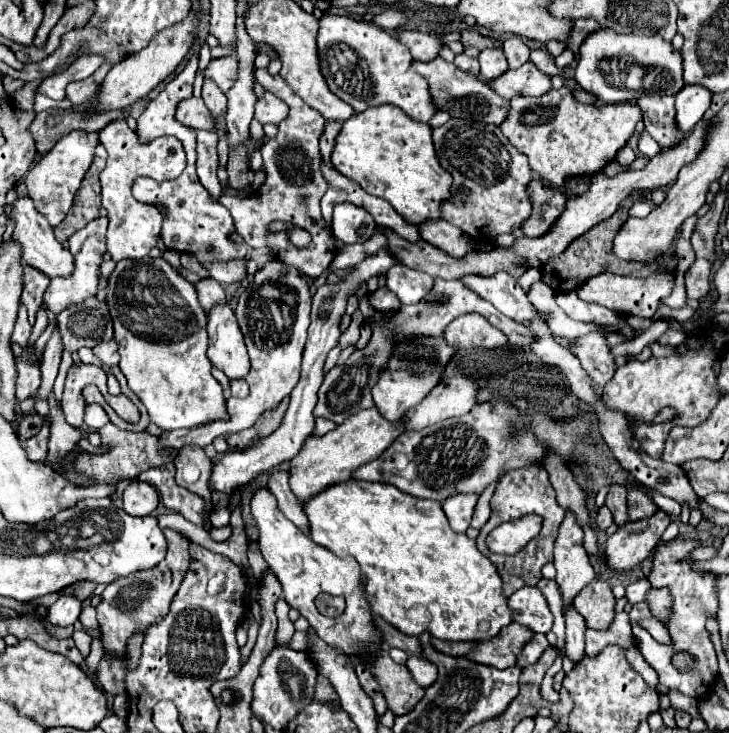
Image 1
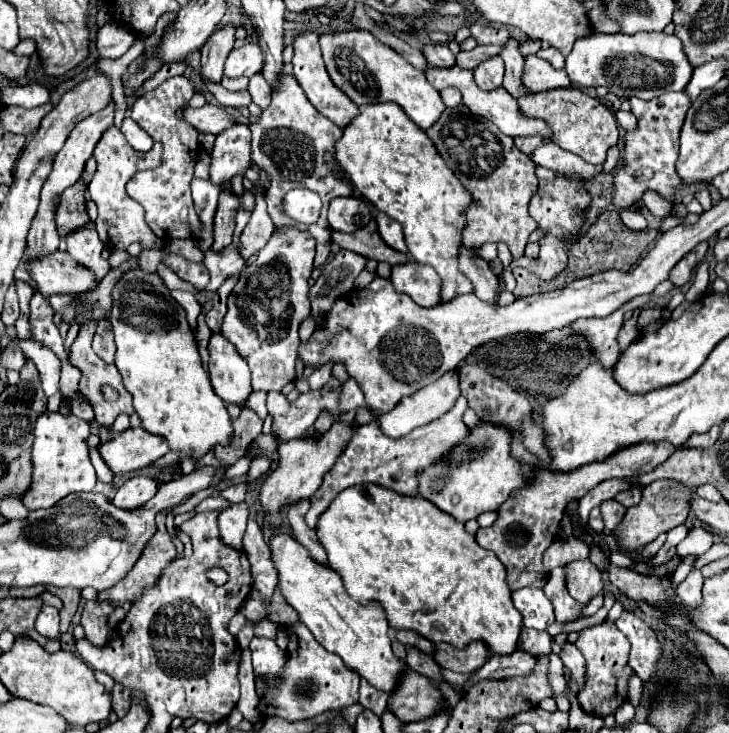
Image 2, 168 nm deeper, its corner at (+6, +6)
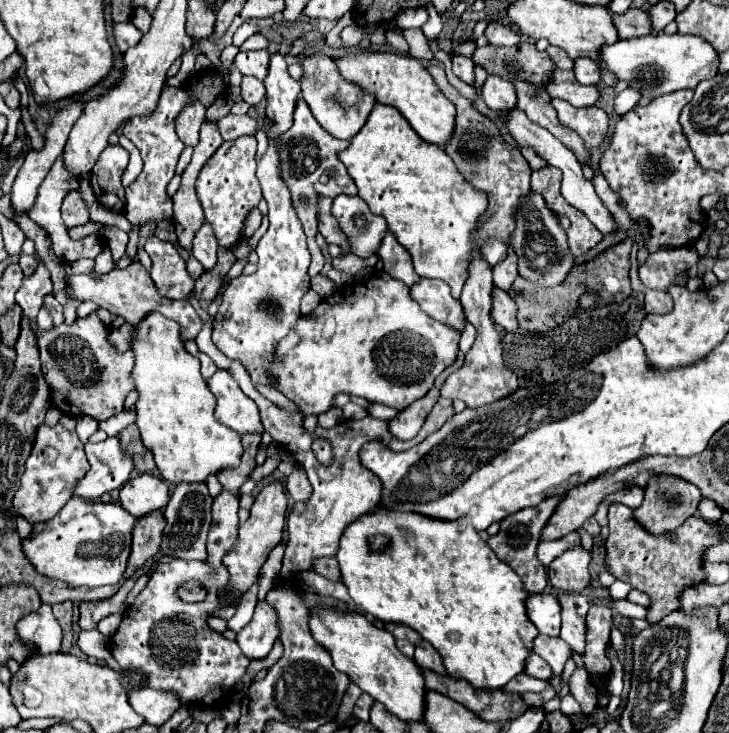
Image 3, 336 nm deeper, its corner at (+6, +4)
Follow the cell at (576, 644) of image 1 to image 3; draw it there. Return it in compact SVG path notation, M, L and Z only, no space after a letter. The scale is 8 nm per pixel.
M576 668L574 670L574 674L568 680L568 692L580 702L582 712L586 716L594 714L594 708L598 704L598 692L596 692L596 688L592 688L592 682L590 682L590 676L588 676L586 668Z

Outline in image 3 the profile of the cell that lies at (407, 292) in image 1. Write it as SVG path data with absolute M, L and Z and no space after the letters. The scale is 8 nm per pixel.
M420 278L416 284L410 286L410 296L434 320L464 330L466 318L462 312L462 304L460 300L452 298L450 286L444 280Z

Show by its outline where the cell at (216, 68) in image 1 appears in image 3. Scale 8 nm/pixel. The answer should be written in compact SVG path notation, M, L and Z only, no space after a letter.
M256 50L256 52L238 52L234 58L232 68L242 72L244 76L254 76L258 80L264 80L268 72L268 50Z

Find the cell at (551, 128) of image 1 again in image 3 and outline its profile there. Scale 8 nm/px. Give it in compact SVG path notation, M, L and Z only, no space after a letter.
M556 98L552 100L552 106L558 112L560 124L566 126L568 130L574 130L584 140L584 146L590 152L596 152L602 148L608 134L608 124L610 124L610 118L602 108L598 106L576 108Z

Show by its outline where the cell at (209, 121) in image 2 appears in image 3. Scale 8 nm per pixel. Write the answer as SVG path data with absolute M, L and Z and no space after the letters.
M226 114L224 118L220 118L216 122L216 126L218 126L218 132L222 134L224 140L236 140L246 134L256 134L256 130L258 130L256 120L250 118L248 114L244 114L244 116Z

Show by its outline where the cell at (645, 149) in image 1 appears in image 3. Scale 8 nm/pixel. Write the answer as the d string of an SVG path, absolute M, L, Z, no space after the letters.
M626 88L624 92L620 92L620 94L616 96L616 100L614 100L614 110L616 110L616 114L618 114L618 116L624 116L624 112L632 110L632 108L638 104L640 98L642 98L642 96L636 94L636 92L632 92L630 88Z

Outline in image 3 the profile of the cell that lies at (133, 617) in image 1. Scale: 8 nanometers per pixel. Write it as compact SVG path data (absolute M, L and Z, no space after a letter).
M164 510L150 512L140 520L132 532L132 554L128 560L128 568L124 576L134 576L148 560L152 560L160 552L160 542L164 536Z

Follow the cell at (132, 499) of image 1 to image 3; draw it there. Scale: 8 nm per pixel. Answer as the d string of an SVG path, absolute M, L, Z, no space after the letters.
M138 474L120 488L122 508L138 518L148 512L166 508L168 500L168 484L154 474Z

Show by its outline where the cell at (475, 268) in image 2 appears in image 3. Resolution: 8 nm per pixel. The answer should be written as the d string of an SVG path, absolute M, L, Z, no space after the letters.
M494 288L492 290L492 320L506 330L514 330L518 326L516 322L516 302L508 296L508 292Z

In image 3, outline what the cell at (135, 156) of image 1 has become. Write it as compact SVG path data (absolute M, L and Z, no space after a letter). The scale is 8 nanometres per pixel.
M120 144L106 146L92 168L92 188L98 204L112 214L122 214L126 206L126 194L122 186L122 174L128 166L130 154Z

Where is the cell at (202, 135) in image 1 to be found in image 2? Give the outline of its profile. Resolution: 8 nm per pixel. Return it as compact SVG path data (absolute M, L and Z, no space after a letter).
M210 180L192 182L194 208L204 226L204 238L198 240L198 248L202 250L202 254L206 254L208 248L212 246L212 222L214 222L214 214L218 208L218 194L220 194L218 186L214 186Z

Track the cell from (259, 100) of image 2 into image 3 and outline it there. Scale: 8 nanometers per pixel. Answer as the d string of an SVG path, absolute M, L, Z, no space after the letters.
M246 76L242 80L242 98L244 102L248 102L250 106L258 106L266 96L266 88L264 88L264 82L252 78L252 76Z

